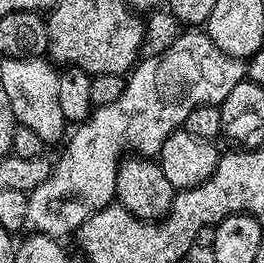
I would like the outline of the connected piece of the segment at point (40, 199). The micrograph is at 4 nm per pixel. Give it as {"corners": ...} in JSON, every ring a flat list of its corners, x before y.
{"corners":[[197,28,181,32,161,55,142,57,128,71,119,97,96,107,74,129,77,131,68,135,69,144,61,159,54,161,48,176,28,191,26,227,58,240,64,239,64,234,72,235,92,214,116,199,117,170,127,152,156,159,167,136,184,127,190,112,200,106,220,106,231,88,246,78,246,63,215,48,208,33]]}

